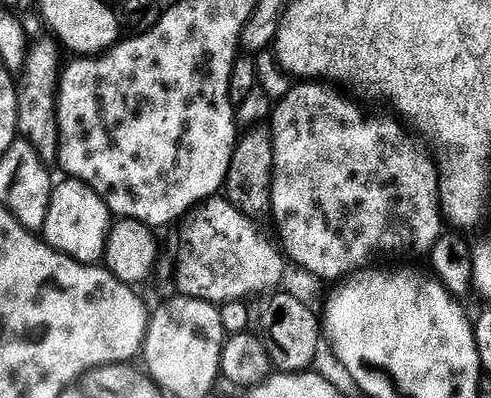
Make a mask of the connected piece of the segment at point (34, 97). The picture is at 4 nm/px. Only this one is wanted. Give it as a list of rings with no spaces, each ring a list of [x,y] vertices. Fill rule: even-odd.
[[[51,35],[31,41],[23,72],[18,76],[16,90],[16,130],[34,150],[38,150],[45,164],[52,166],[60,158],[60,127],[58,126],[58,98],[60,97],[60,52],[62,48]]]

